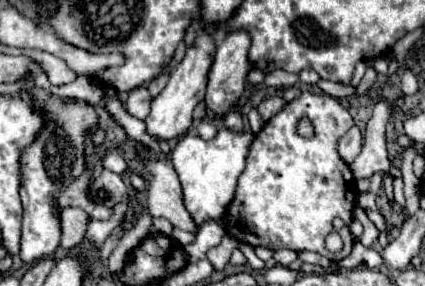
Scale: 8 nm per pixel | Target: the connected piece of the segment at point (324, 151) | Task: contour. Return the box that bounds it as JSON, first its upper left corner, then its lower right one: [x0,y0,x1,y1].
[223,92,357,260]

